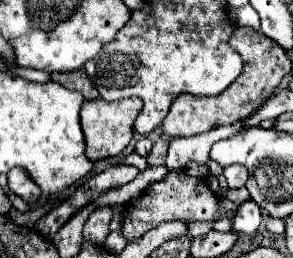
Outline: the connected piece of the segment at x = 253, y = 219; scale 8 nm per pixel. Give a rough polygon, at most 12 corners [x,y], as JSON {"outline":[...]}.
{"outline":[[249,198],[239,204],[233,230],[255,234],[261,224],[261,210]]}

